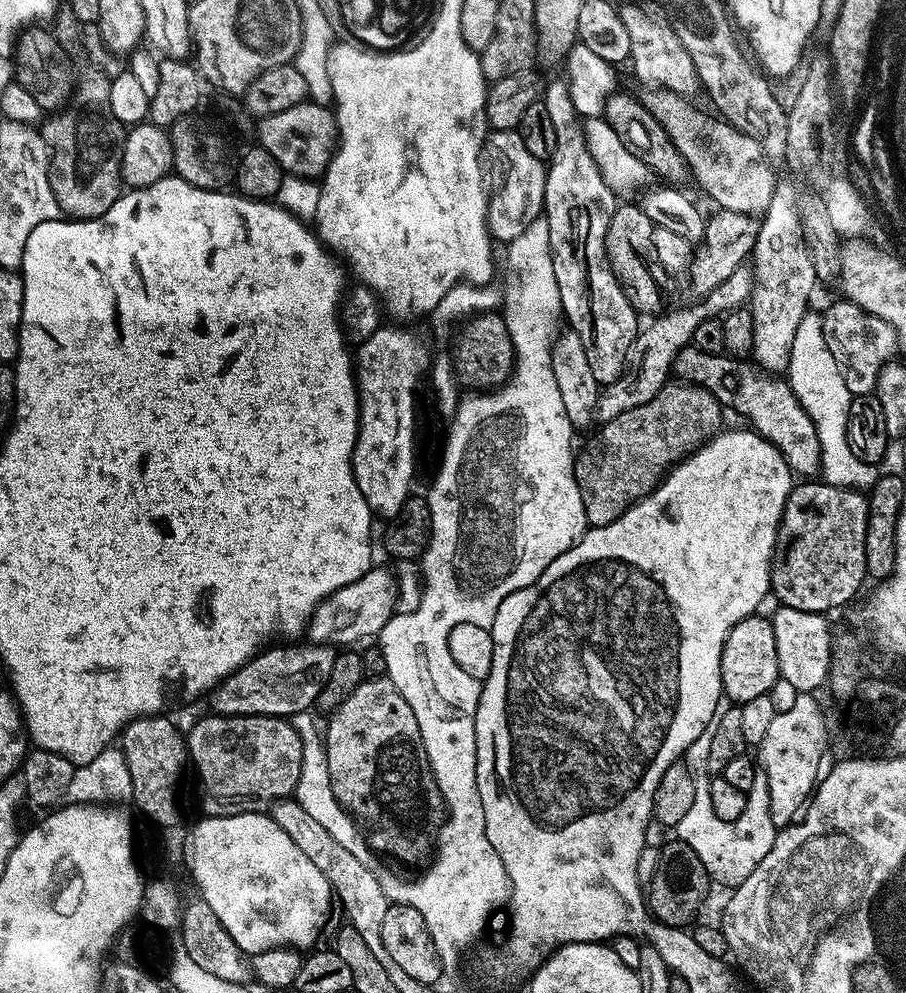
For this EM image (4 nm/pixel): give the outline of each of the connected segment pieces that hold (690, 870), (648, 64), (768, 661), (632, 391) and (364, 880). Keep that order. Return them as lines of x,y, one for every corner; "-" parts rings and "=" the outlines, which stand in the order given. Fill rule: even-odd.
675,838
669,839
668,845
659,849
657,868
653,876
646,884
646,903
649,912
661,924
670,926
677,930
684,930
689,927
688,923
700,912
704,899
708,896
708,884
710,877
706,866
702,866
702,858
686,846
684,840
=
636,6
623,7
620,17
630,35
630,62
633,63
632,66
637,76
646,82
644,84
685,96
689,95
695,87
699,87
693,59
690,58
690,54
687,53
671,23
667,20
661,20
658,23
646,9
=
753,614
742,618
742,622
732,627
722,646
720,677
724,687
723,695
736,706
750,702
750,698
769,695
773,691
771,688
781,679
774,642
774,626
767,615
760,615
=
674,313
660,314
648,329
637,331
636,340
628,352
628,362
624,373
613,384
607,385
600,393
598,416
601,421
618,418
618,414
626,414
626,410
634,410
634,406
642,406
642,402
650,402
658,390
669,383
674,372
674,361
681,348
692,344
692,335
696,329
695,317
678,318
=
296,799
275,801
271,805
270,815
274,822
278,822
278,826
282,826
282,830
286,830
286,834
290,834
294,846
298,846
298,850
302,850
302,854
306,854
306,858
310,858
314,866
318,866
318,870
322,870
326,882
330,882
333,897
338,901
339,907
340,904
344,907
344,916
348,919
345,921
354,930
358,930
358,935
366,942
366,946
370,946
371,952
379,960
384,960
386,946
382,946
382,922
386,918
390,901
380,885
381,877
375,876
368,864
358,862
358,858
354,858
354,854
350,854
346,846
341,846
337,840
330,838
329,832
322,827
322,822
317,822
311,814
306,814
306,810
302,810

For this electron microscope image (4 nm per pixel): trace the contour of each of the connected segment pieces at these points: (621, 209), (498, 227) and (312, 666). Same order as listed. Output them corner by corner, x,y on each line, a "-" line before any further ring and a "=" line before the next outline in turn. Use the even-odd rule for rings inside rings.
624,202
617,205
610,226
606,230
606,254
610,262
610,270
622,286
622,294
626,294
630,306
638,314
659,313
660,303
664,300
663,294
660,293
660,280
652,273
652,268
661,267
658,250
654,246
656,227
650,217
644,213
643,207
634,206
632,202
=
516,130
489,131
482,149
486,165
486,191
488,194
488,231
493,241
507,242
518,238
526,226
541,219
546,190
546,164
526,148
=
307,642
297,648
276,648
268,646
256,653
238,670
234,670
221,684
216,685
210,693
213,713
221,716
283,716
296,718
299,712
310,709
316,703
316,695
322,690
326,678
330,674
330,666
334,666
337,654
335,647
324,642

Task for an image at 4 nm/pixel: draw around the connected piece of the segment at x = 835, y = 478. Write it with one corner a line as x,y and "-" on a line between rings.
819,311
805,312
802,322
798,322
798,334
794,334
786,379
806,414
810,414
814,430
818,430
820,476
823,483
853,490
871,489
878,468
875,464
867,464
858,458
858,454
854,454
854,450
850,450
846,426
853,396
850,390
846,390
846,382
838,370
838,362
834,362
834,354
830,354
830,346
826,346
824,318

